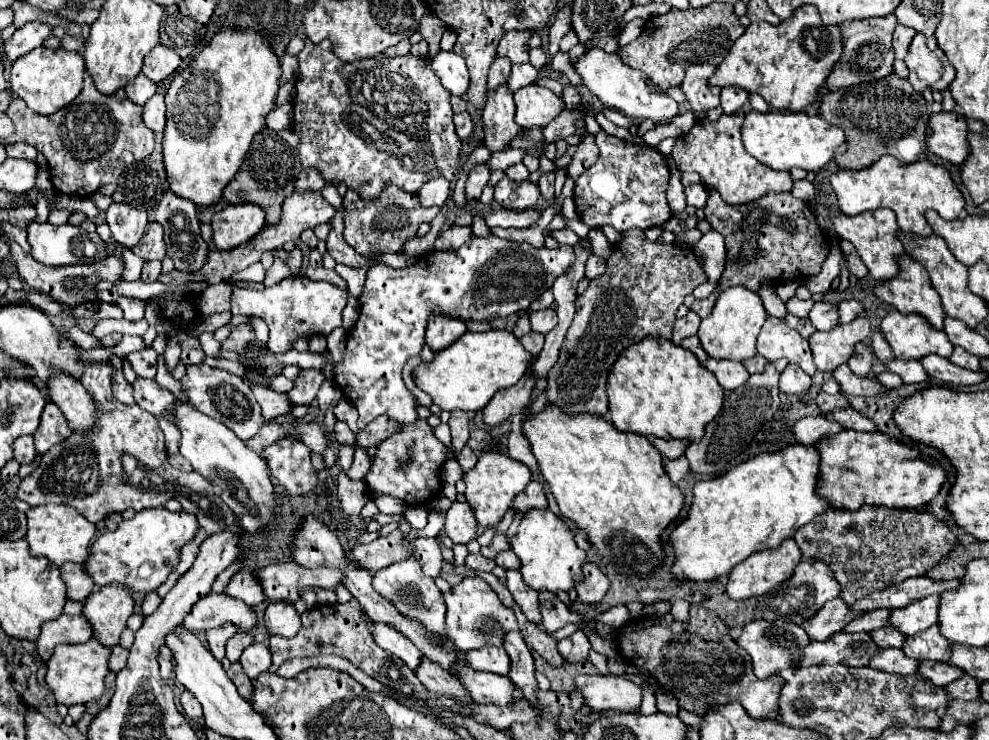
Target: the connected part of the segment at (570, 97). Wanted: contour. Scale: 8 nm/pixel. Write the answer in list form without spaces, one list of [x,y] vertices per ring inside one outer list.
[[[564,86],[564,104],[566,104],[566,110],[572,110],[576,108],[578,104],[582,104],[582,98],[578,94],[578,90],[574,86]]]

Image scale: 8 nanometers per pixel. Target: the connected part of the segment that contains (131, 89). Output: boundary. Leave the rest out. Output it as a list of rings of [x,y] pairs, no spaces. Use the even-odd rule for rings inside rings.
[[[138,74],[126,88],[126,96],[136,102],[136,104],[146,104],[146,100],[156,92],[156,84],[146,76],[146,74]]]

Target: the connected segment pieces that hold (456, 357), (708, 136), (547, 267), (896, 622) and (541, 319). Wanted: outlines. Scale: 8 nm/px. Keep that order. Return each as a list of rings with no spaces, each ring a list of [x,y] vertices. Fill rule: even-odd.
[[[506,330],[466,332],[454,344],[434,354],[434,360],[414,368],[414,384],[424,390],[442,410],[478,412],[490,398],[504,388],[514,386],[528,370],[534,356],[522,348],[518,338]]]
[[[738,110],[730,116],[722,114],[716,122],[710,122],[708,118],[698,118],[696,124],[692,126],[692,132],[678,138],[672,150],[672,158],[678,164],[680,172],[688,172],[688,170],[698,172],[702,176],[704,186],[716,188],[728,204],[746,204],[746,202],[758,200],[768,192],[792,190],[790,172],[780,172],[780,170],[776,172],[766,164],[760,164],[754,156],[746,152],[742,144],[742,134],[740,134],[744,116],[746,116],[746,110]]]
[[[472,236],[466,244],[462,244],[454,252],[432,252],[422,254],[414,260],[412,266],[394,270],[384,264],[376,264],[368,270],[368,278],[364,284],[364,292],[360,300],[360,318],[352,330],[348,330],[346,352],[340,364],[334,364],[334,382],[340,386],[342,396],[346,396],[358,410],[358,428],[366,428],[368,422],[386,414],[400,424],[412,424],[418,420],[416,416],[416,400],[412,392],[402,382],[402,368],[410,356],[418,356],[424,346],[426,320],[430,314],[458,316],[462,320],[490,320],[498,316],[510,316],[520,310],[528,310],[530,304],[548,290],[554,280],[564,274],[574,264],[572,246],[550,248],[534,248],[530,244],[518,244],[512,240],[502,240],[496,236]]]
[[[934,594],[918,602],[912,602],[910,606],[890,610],[890,626],[906,636],[926,630],[938,622],[938,602],[940,596]]]
[[[546,308],[546,310],[538,310],[538,312],[530,312],[530,328],[538,334],[548,334],[554,326],[556,326],[556,312]]]

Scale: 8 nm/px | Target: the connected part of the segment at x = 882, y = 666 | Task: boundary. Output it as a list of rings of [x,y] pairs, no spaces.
[[[896,648],[878,650],[878,654],[874,654],[874,658],[870,658],[868,666],[874,670],[902,674],[902,676],[914,674],[918,670],[918,662],[914,658],[906,658],[906,654],[902,654],[902,650],[896,650]]]

